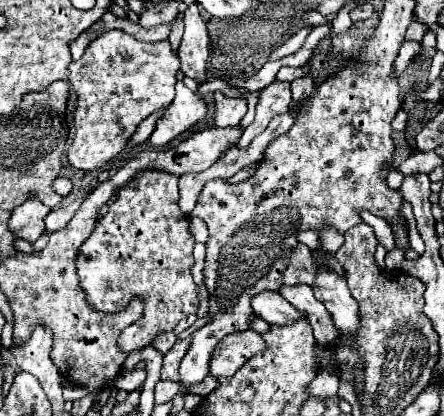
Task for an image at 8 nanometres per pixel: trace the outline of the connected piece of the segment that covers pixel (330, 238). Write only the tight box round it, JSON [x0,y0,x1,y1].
[318,230,344,254]

